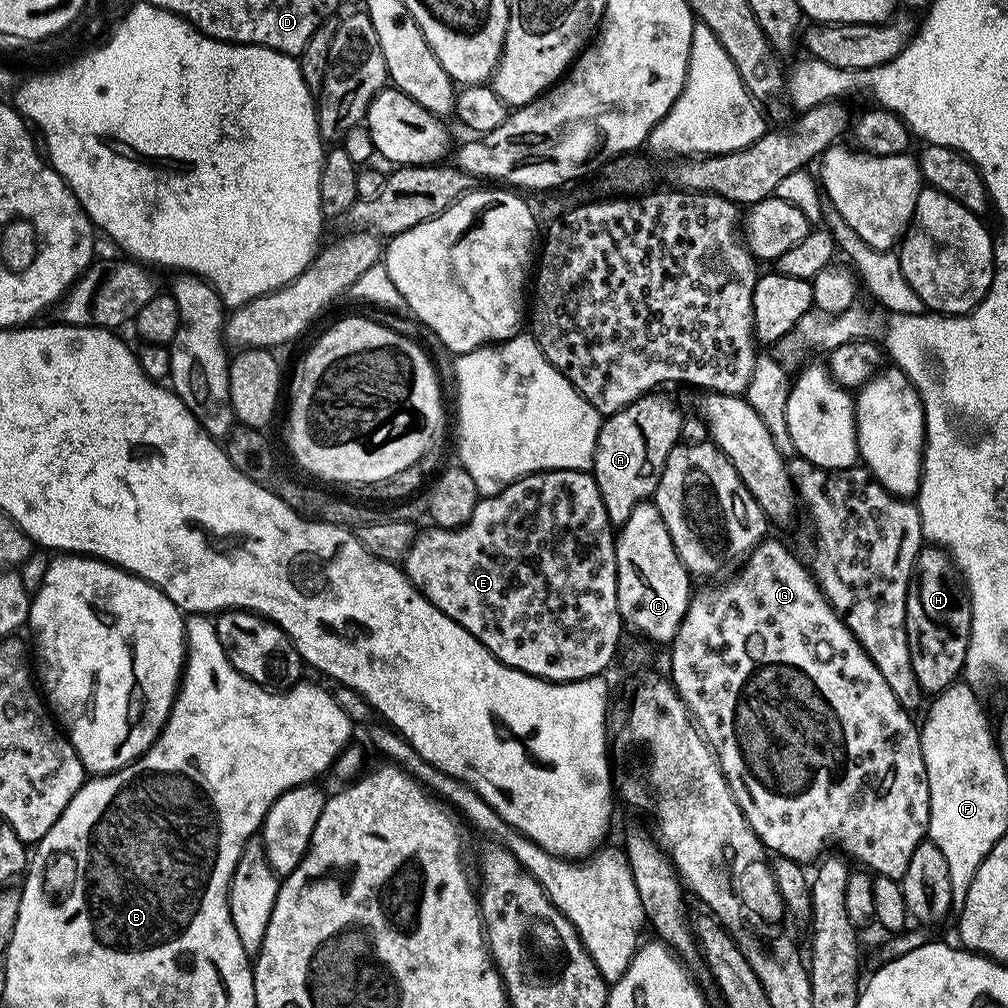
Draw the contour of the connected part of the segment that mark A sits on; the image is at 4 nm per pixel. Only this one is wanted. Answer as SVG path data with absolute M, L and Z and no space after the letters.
M652 395L640 396L624 409L609 415L600 425L590 471L602 494L608 521L614 526L624 524L634 511L634 506L655 497L666 458L670 458L670 450L681 443L680 431L684 425L685 413L680 413L680 408L674 401Z

